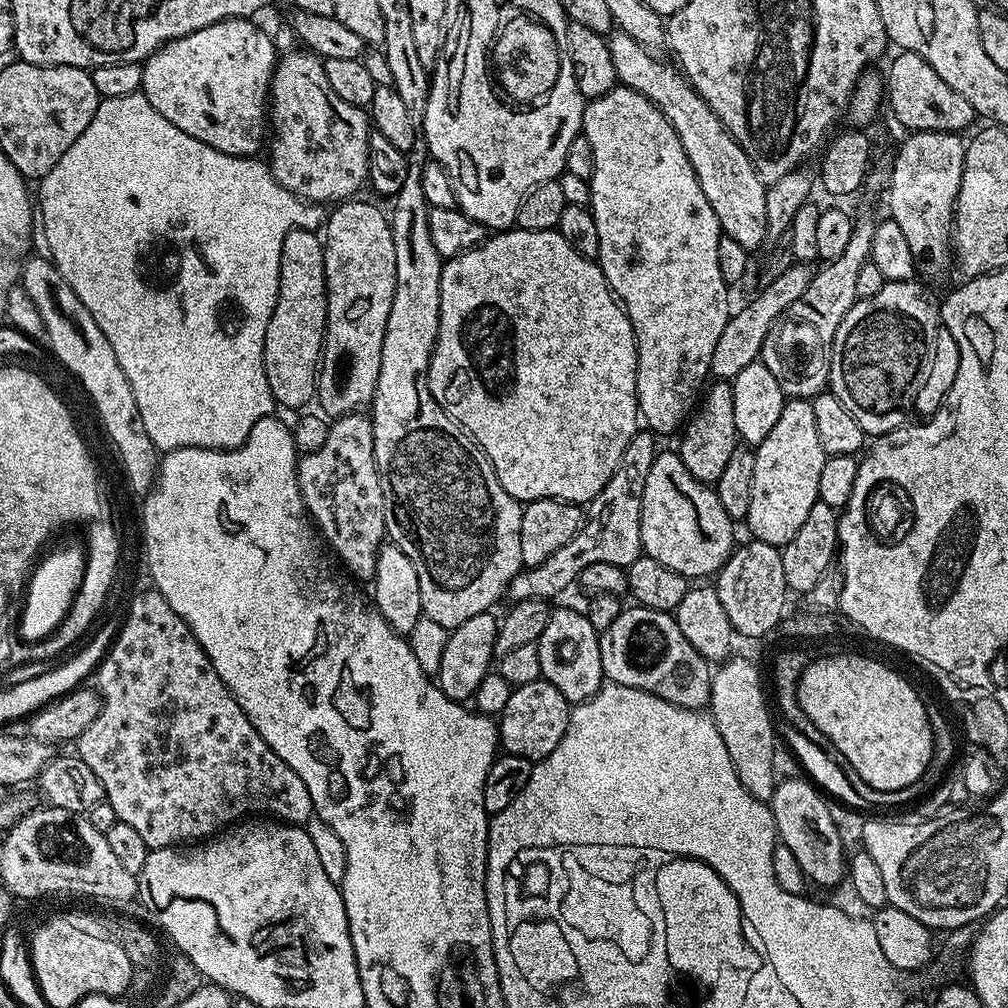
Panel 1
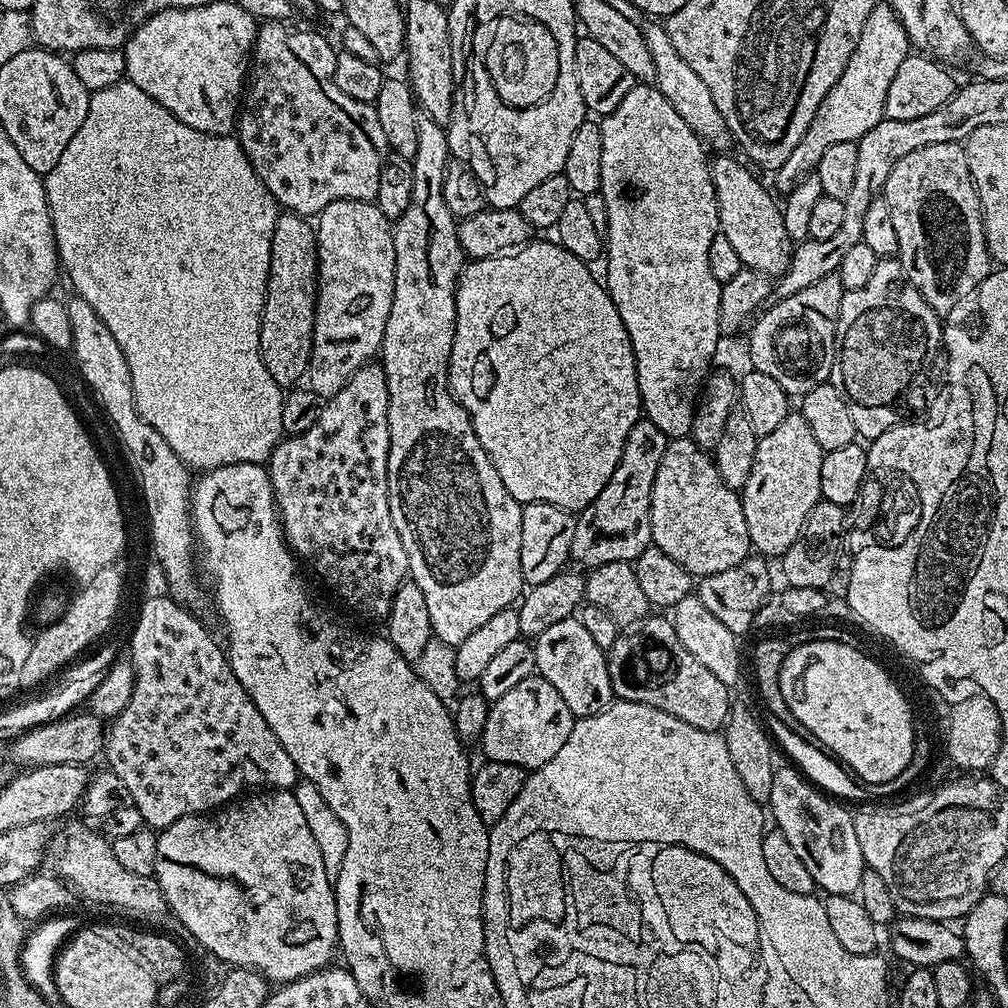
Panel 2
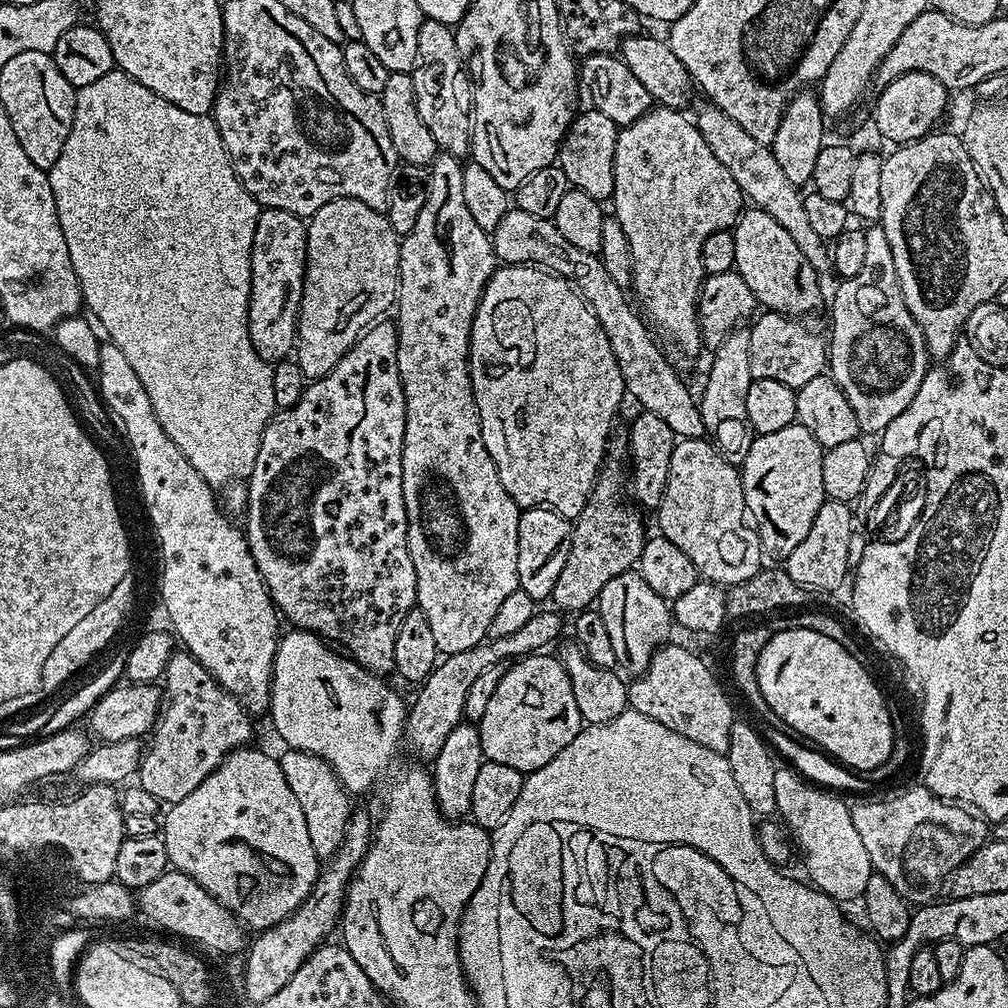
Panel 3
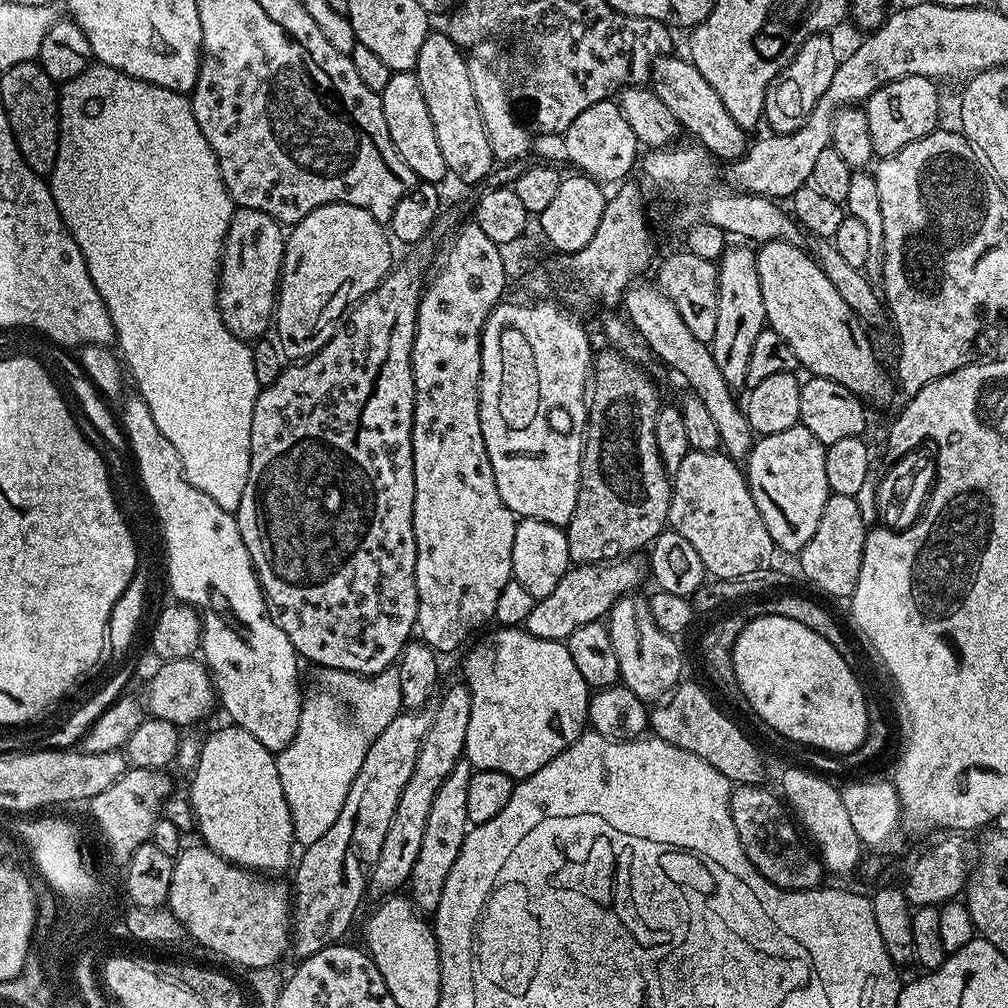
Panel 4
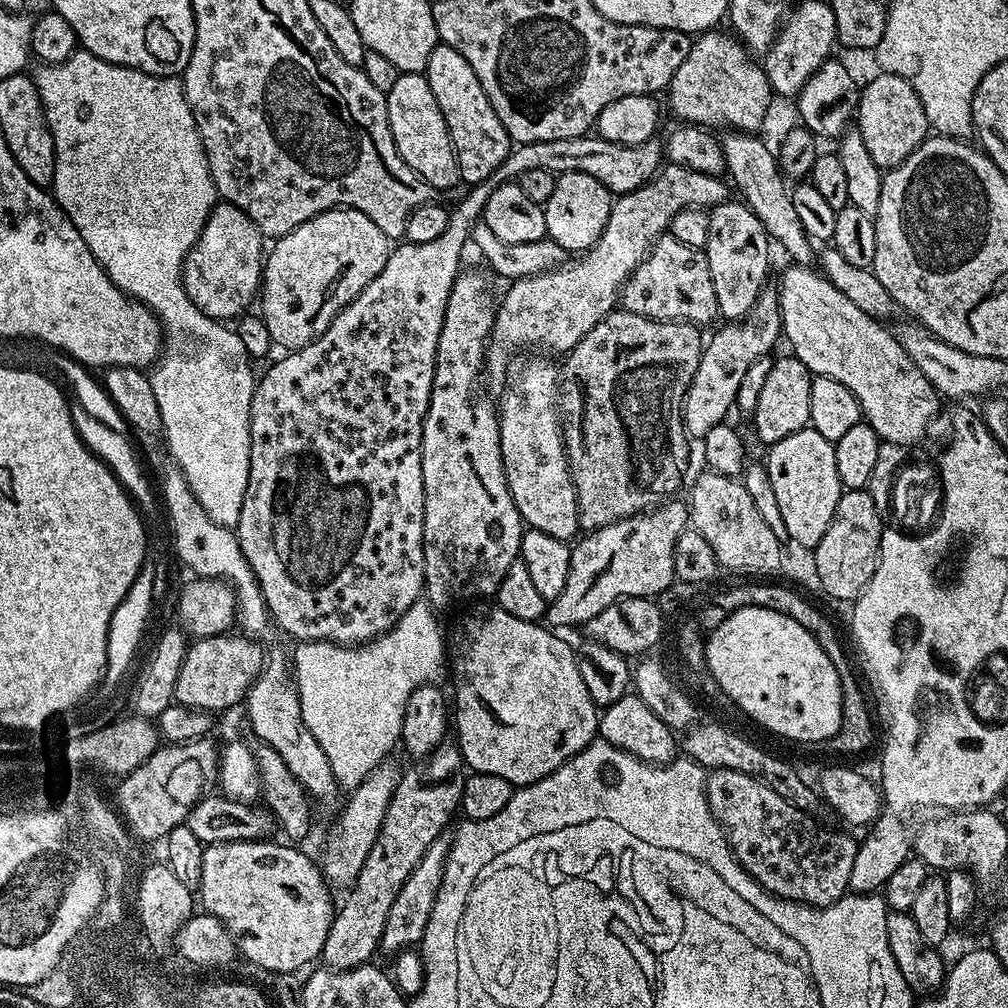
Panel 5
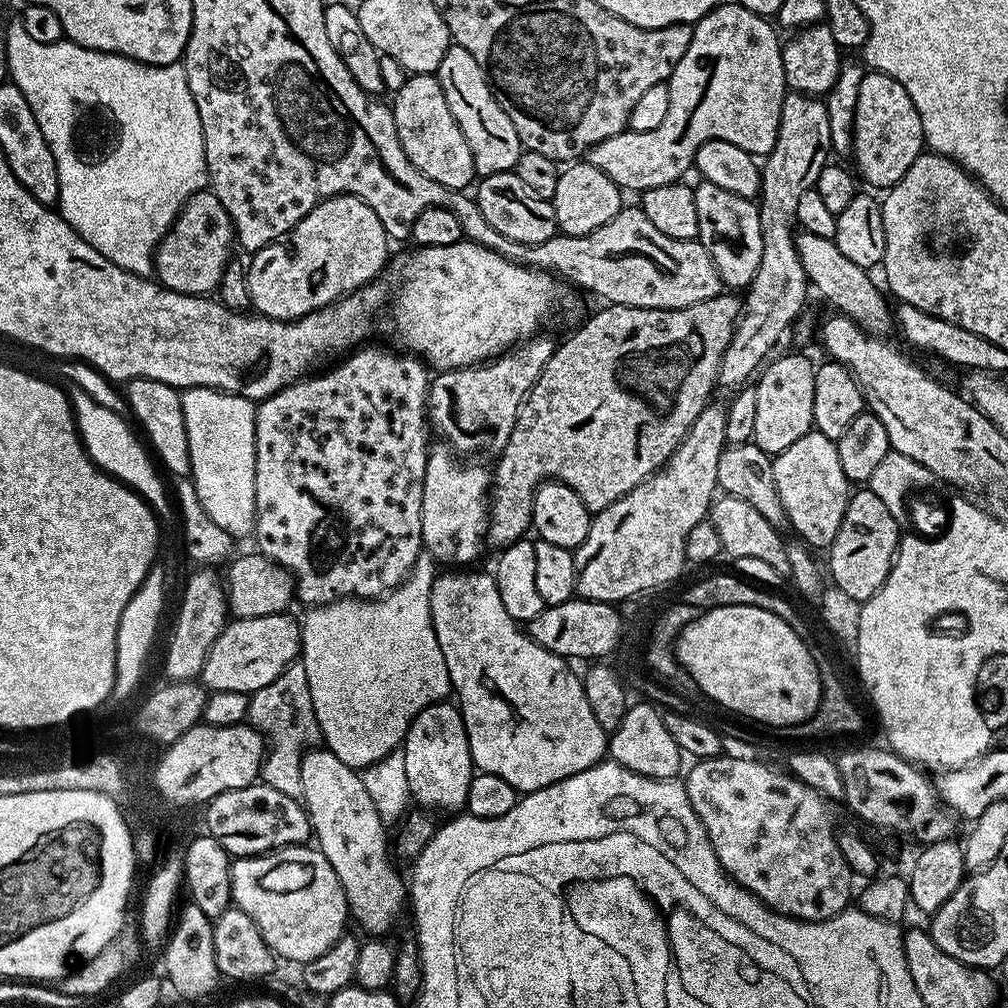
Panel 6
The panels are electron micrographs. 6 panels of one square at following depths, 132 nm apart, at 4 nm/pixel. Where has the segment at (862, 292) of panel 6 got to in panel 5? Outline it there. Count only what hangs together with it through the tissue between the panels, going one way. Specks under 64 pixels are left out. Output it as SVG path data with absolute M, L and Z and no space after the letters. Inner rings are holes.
M728 130L723 133L720 140L724 165L727 175L732 175L731 183L741 192L743 203L754 210L754 214L762 222L773 241L776 240L793 256L795 263L808 266L814 260L814 244L802 230L802 222L798 222L798 214L794 211L794 202L790 195L789 185L780 171L778 156L772 152L759 139L759 135L750 132L737 132ZM744 195L744 196L743 196ZM813 248L813 252L812 252Z

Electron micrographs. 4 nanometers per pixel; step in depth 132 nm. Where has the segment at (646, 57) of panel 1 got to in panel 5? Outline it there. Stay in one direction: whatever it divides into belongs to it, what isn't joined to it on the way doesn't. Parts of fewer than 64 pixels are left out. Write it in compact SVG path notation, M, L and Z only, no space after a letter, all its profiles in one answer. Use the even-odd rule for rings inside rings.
M791 266L780 276L778 291L780 293L780 313L782 314L783 339L788 340L791 355L796 356L808 367L813 376L834 378L834 382L842 382L860 407L860 415L875 430L881 441L886 444L902 444L913 446L924 436L928 423L936 416L942 403L941 397L926 382L926 374L910 362L910 354L902 350L891 331L888 332L881 321L870 314L862 314L842 290L838 290L828 279L812 266Z

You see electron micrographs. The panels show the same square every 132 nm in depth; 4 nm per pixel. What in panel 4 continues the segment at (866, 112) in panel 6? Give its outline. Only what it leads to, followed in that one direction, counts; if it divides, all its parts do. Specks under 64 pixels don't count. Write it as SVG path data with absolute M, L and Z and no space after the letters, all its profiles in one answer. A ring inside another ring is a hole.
M907 76L898 78L878 90L866 102L868 121L870 122L870 142L872 151L877 157L893 156L902 150L902 146L910 146L910 142L922 139L926 134L937 131L940 120L940 92L937 81L928 79L927 76Z

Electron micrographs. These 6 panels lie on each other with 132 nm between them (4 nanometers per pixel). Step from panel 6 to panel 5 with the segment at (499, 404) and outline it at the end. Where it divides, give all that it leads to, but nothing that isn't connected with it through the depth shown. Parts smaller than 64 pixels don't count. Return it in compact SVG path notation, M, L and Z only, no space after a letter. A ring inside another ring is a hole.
M665 163L655 176L638 186L638 190L613 199L610 218L606 218L602 234L587 252L579 253L549 272L511 281L504 301L498 304L494 343L486 357L487 375L505 375L511 348L539 350L544 354L571 352L574 345L582 342L582 338L617 307L628 277L648 257L656 241L671 229L676 214L687 208L711 210L729 199L730 188L724 182L718 176L698 174L698 170Z

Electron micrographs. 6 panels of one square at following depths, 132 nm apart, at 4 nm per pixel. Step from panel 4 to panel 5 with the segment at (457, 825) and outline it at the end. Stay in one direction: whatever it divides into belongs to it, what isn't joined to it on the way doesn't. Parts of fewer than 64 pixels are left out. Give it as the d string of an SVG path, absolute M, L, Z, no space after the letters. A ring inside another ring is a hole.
M445 830L441 836L434 838L430 846L426 846L426 854L410 870L410 878L398 890L398 898L390 906L390 914L386 918L386 926L382 929L379 951L399 954L415 949L426 934L426 922L430 922L430 910L434 910L434 902L438 898L438 890L442 886L442 874L446 870L446 858L452 849L453 833Z

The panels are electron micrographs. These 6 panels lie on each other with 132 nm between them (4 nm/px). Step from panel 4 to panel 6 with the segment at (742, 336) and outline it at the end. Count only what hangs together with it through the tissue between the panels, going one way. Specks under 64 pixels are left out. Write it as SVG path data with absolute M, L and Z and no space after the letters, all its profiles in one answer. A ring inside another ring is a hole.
M706 179L692 188L694 210L698 210L698 239L710 254L720 275L720 283L728 290L744 290L751 284L762 262L762 226L760 209L753 201L744 200L722 186Z

